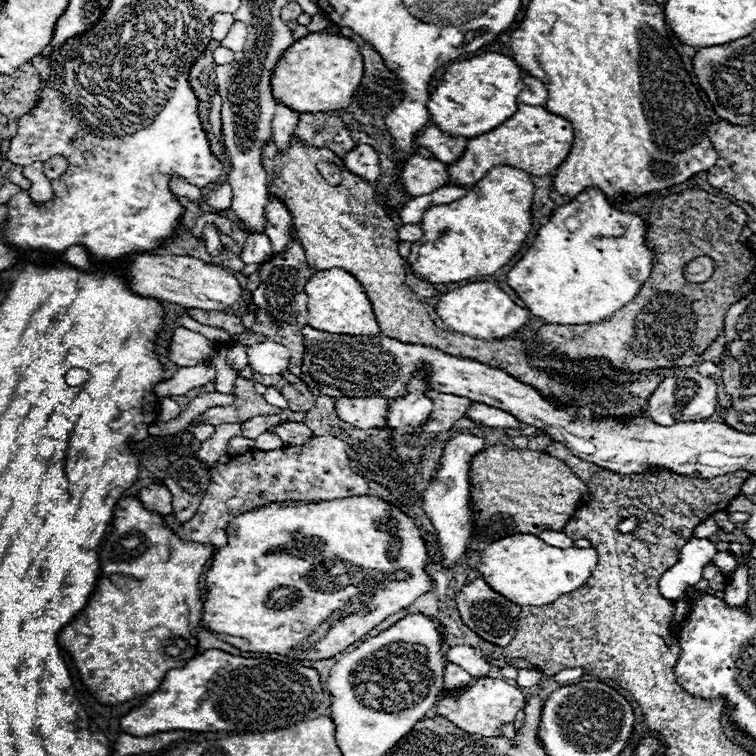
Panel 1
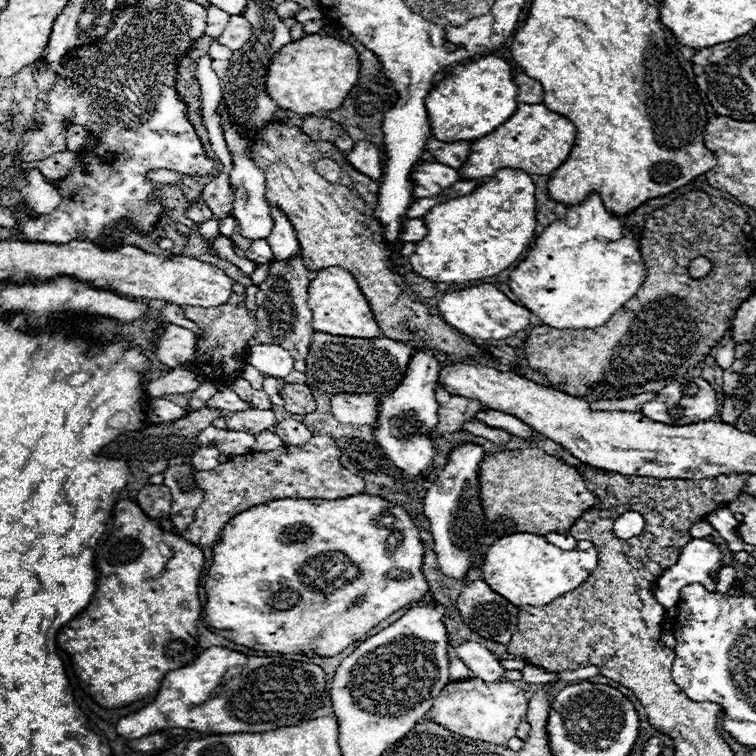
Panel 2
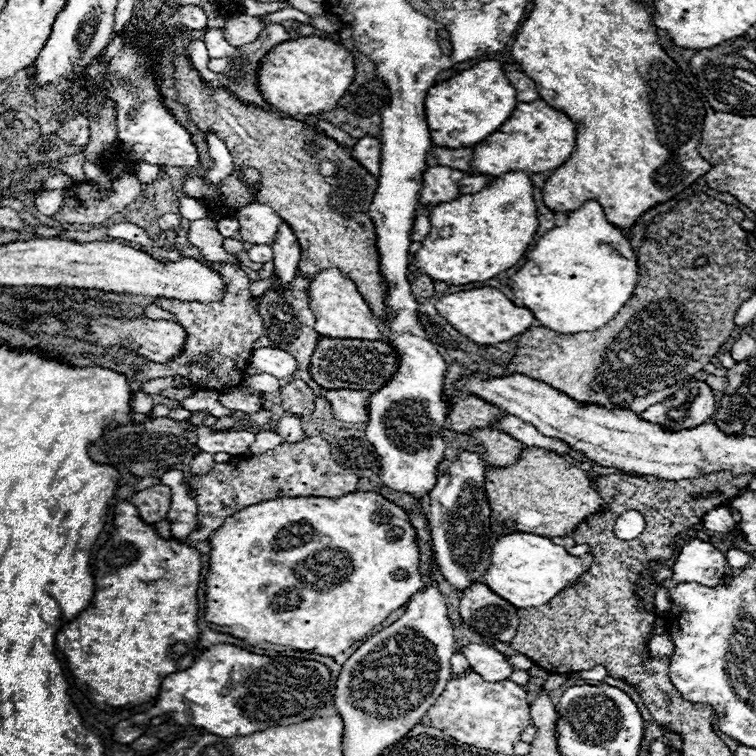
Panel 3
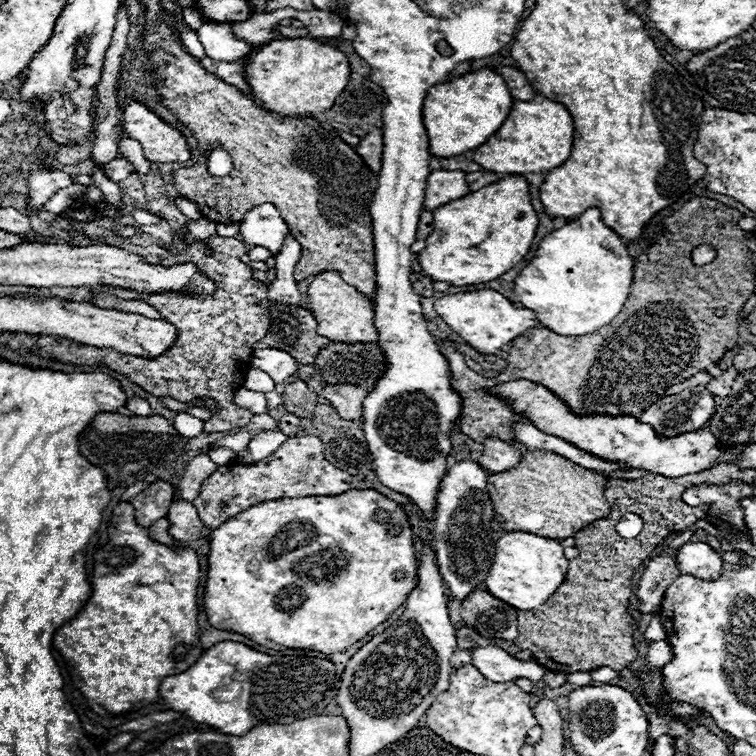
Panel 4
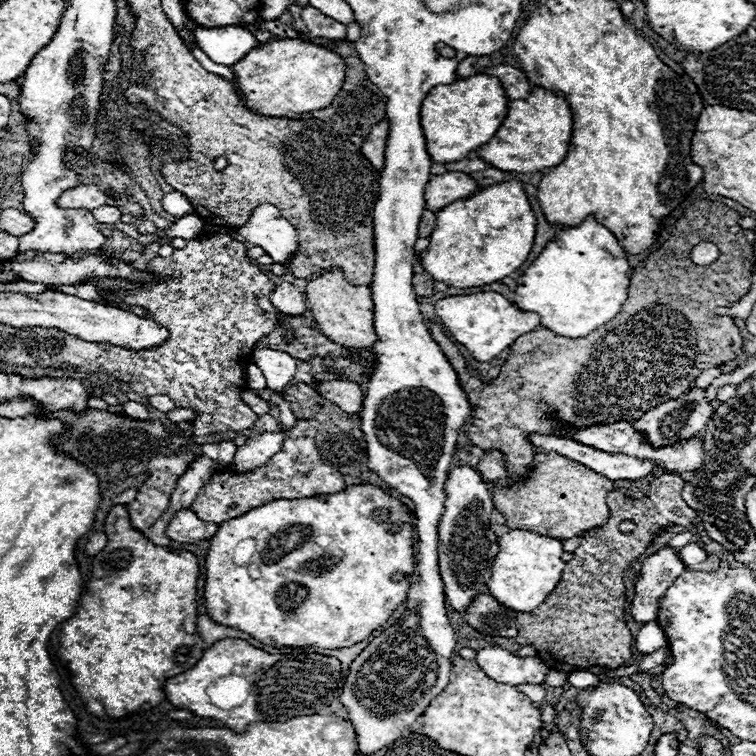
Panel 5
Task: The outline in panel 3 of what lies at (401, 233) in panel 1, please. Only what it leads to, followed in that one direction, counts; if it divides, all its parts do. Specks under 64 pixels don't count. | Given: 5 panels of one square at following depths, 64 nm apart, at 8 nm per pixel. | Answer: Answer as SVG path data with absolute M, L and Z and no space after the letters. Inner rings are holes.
M420 214L416 216L416 222L414 222L414 230L412 230L412 240L414 242L422 242L428 234L430 234L432 226L430 226L430 220L426 214Z

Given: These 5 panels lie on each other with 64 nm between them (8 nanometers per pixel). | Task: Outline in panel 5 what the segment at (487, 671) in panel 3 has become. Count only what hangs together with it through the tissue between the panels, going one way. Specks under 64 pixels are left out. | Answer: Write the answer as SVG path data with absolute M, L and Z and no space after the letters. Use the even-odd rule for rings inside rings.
M484 648L476 654L476 664L488 672L490 678L504 684L544 684L550 672L548 664L538 656L516 656L502 648Z

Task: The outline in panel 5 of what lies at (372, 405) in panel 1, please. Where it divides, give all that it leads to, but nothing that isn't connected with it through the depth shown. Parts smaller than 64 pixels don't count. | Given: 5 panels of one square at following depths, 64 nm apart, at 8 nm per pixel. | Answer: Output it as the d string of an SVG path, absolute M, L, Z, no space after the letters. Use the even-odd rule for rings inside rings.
M330 380L330 382L320 382L316 388L320 396L334 402L348 414L358 414L362 410L364 392L358 384L352 384L348 380Z

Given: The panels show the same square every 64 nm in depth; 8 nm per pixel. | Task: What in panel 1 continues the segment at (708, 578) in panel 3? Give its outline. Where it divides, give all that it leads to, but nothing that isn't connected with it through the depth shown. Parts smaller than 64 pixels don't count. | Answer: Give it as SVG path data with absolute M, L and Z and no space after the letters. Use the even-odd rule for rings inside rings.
M690 538L680 550L680 560L658 580L660 594L672 602L682 600L686 588L696 586L702 580L704 568L714 562L716 554L718 550L714 542L706 538Z

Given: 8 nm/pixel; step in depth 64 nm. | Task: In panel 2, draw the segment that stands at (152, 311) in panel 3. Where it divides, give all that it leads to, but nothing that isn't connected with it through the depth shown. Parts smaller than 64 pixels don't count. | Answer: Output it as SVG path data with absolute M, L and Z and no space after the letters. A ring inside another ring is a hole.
M166 304L166 306L162 306L160 308L160 314L158 314L158 318L162 320L162 322L170 322L170 324L176 324L176 326L182 326L182 328L188 328L188 330L192 330L192 332L196 332L198 328L190 322L190 320L184 320L184 314L182 314L182 310L178 308L178 306L172 306L172 304Z

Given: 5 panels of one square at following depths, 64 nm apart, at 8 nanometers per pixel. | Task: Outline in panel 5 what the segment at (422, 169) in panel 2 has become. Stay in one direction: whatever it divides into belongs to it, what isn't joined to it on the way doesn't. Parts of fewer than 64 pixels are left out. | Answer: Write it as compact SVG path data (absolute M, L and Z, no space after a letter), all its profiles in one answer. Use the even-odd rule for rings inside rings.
M446 172L442 176L432 176L424 196L426 210L442 210L456 200L474 196L478 190L482 190L482 186L478 186L476 180L470 180L470 176L464 172Z

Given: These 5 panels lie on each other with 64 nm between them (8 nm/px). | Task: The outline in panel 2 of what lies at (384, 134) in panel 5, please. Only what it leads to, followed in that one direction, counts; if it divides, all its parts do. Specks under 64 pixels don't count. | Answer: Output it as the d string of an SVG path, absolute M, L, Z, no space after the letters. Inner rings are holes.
M356 142L356 146L346 154L348 162L360 170L362 174L370 176L372 180L378 180L382 176L382 160L380 160L380 150L372 142Z

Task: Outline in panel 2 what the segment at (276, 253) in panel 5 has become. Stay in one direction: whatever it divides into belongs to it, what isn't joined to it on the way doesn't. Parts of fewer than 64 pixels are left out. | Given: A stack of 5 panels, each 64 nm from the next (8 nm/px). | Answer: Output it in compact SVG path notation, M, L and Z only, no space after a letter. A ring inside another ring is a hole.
M230 122L226 126L224 138L226 138L228 150L232 152L232 160L234 160L234 170L230 172L230 184L236 188L236 192L234 192L236 200L234 200L232 216L238 220L240 234L246 240L266 240L270 236L270 230L274 228L274 220L270 216L270 206L266 204L266 198L264 198L264 172L260 172L260 168L246 156L246 148L250 146L250 140L240 138L238 128L236 126L232 128Z

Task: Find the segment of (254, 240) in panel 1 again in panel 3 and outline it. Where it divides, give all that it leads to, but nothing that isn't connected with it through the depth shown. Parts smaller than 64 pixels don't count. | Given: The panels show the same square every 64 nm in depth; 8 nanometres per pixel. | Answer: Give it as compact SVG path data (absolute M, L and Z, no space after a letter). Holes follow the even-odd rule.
M254 244L254 246L248 250L248 256L250 256L252 262L264 264L264 262L272 260L272 248L266 246L266 244Z

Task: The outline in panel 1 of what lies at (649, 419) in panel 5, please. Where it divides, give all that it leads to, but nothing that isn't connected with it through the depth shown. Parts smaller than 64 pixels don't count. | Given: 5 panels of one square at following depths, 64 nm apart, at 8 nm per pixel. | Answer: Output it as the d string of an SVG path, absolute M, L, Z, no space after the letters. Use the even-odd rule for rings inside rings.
M680 370L676 376L670 376L660 382L656 392L648 400L646 414L662 426L672 426L678 422L700 422L716 412L716 392L718 388L712 378L706 378L696 370Z

